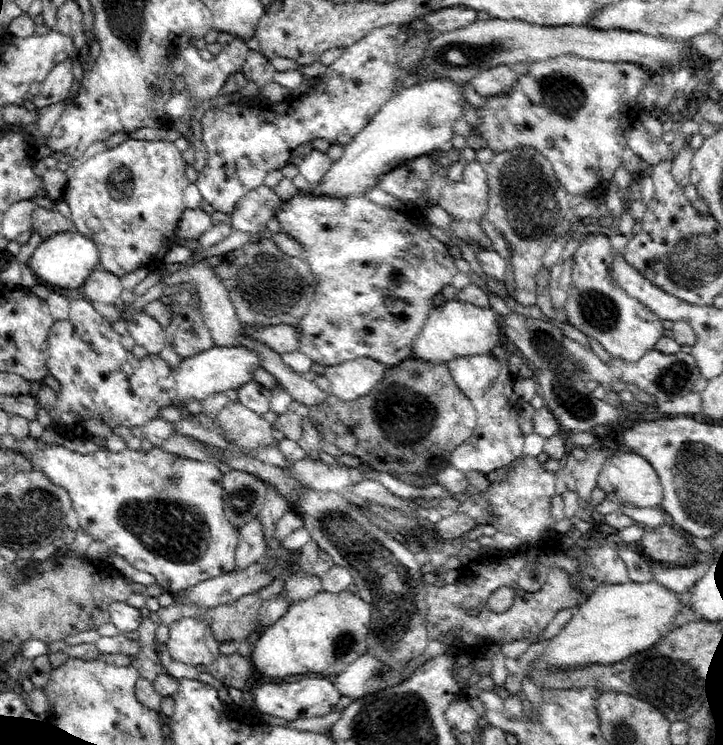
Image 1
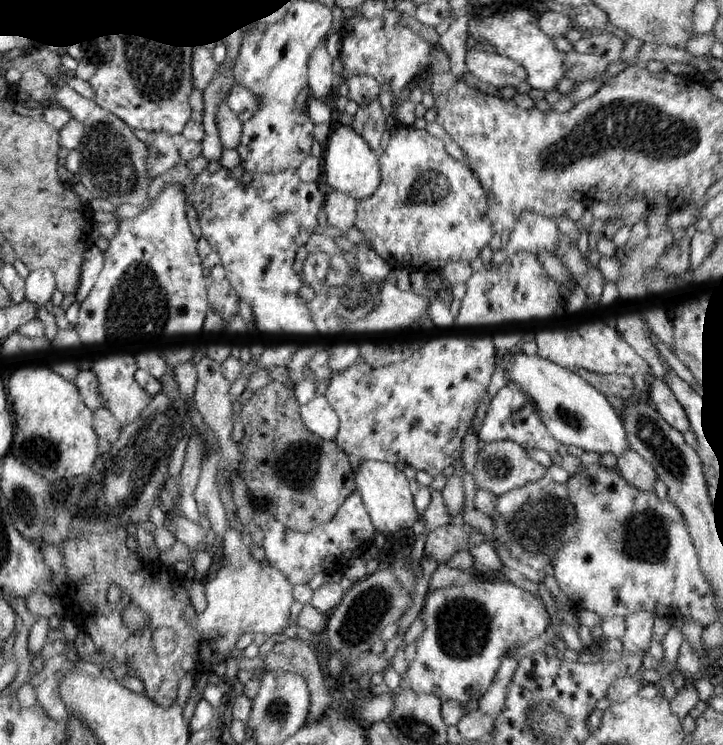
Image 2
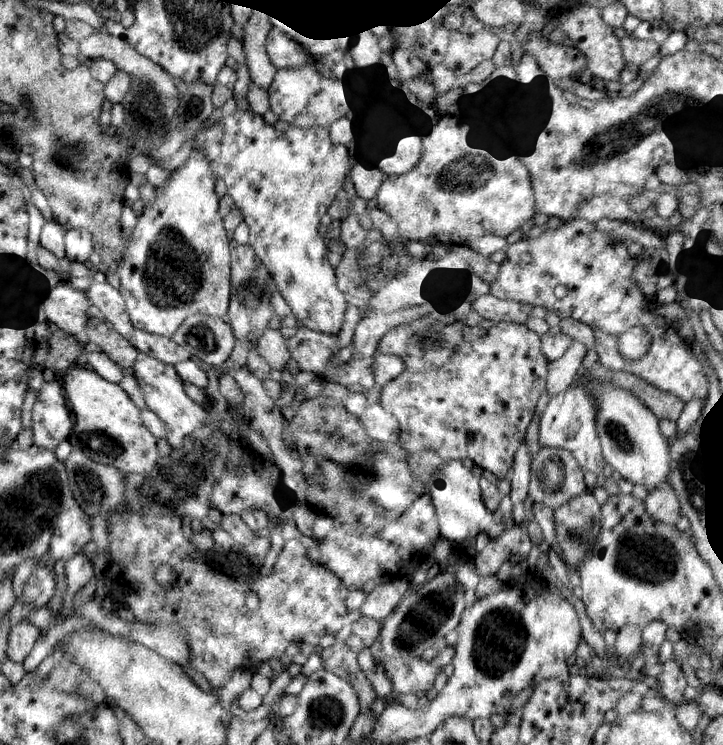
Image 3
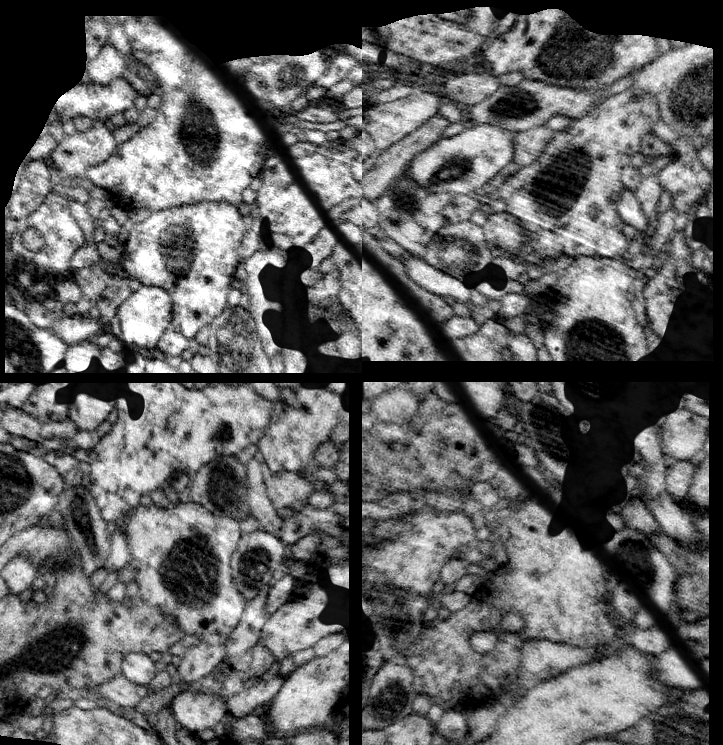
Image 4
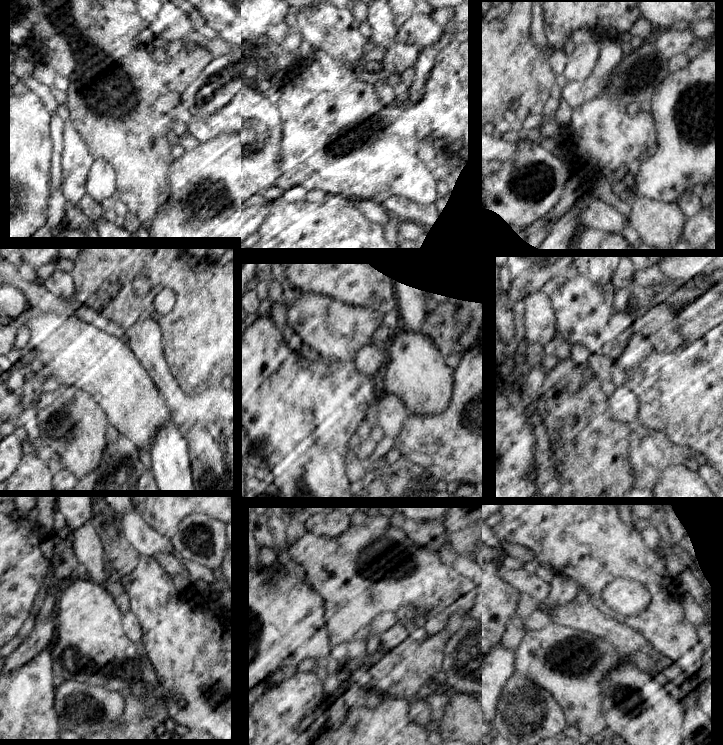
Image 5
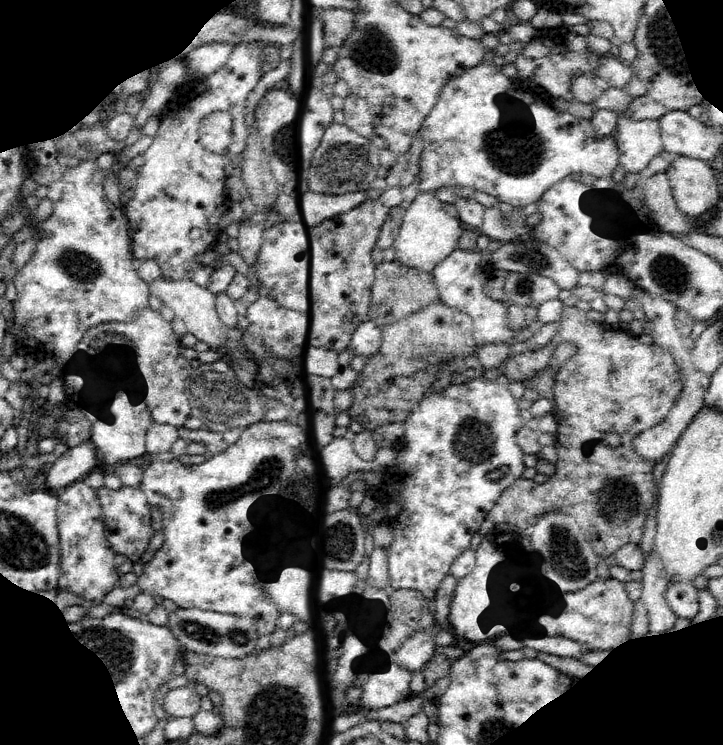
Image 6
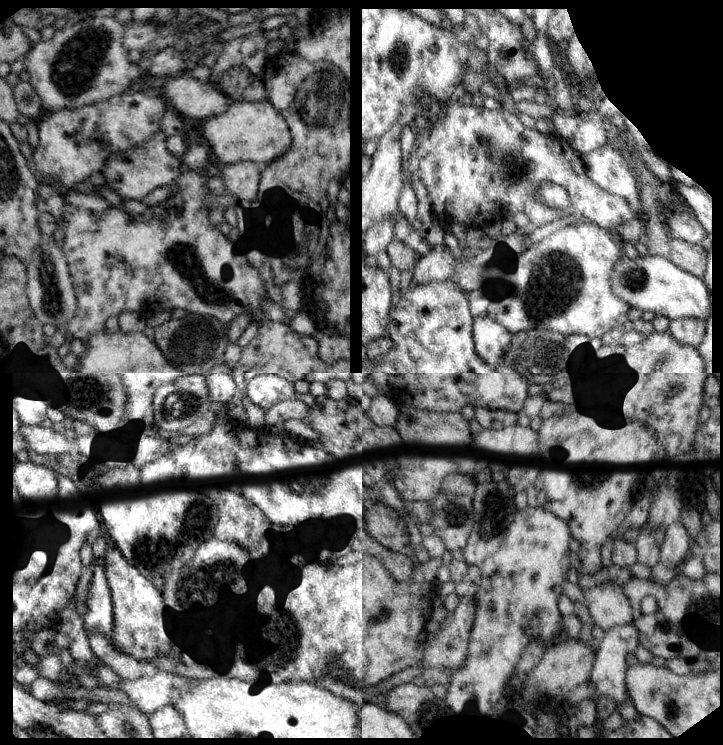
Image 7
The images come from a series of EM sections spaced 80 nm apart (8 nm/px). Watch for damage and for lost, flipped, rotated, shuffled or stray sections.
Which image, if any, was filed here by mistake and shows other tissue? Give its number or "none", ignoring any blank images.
none

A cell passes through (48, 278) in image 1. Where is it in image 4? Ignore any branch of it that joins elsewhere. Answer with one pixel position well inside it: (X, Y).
(142, 319)

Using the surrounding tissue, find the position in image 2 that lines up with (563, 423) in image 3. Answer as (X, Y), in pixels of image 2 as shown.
(509, 414)

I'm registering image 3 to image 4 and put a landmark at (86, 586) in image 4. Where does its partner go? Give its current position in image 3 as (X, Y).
(131, 158)

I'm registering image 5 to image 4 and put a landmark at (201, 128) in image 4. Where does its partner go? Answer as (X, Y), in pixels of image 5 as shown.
(374, 131)

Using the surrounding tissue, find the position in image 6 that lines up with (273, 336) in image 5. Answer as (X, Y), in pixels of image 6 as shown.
(161, 568)

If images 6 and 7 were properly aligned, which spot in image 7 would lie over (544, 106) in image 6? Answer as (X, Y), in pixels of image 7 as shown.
(632, 486)

